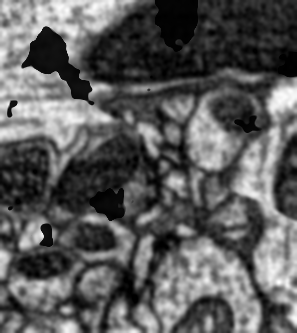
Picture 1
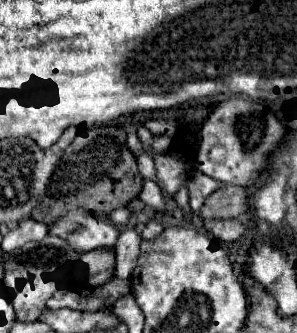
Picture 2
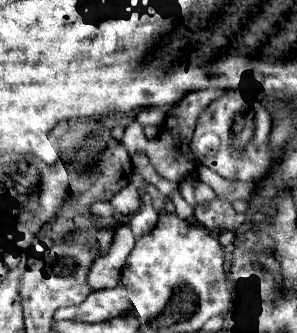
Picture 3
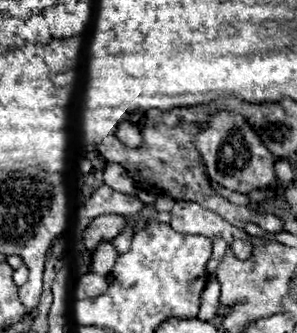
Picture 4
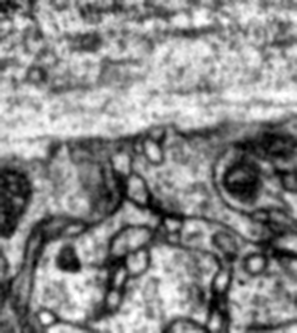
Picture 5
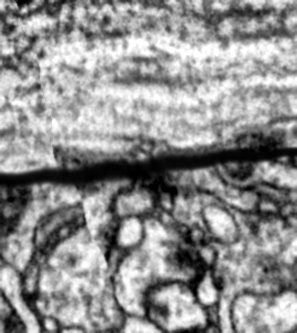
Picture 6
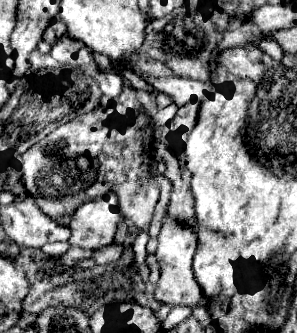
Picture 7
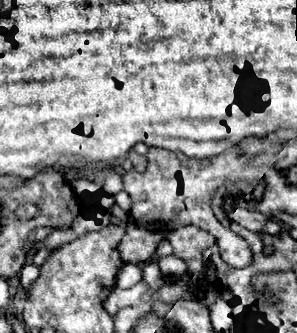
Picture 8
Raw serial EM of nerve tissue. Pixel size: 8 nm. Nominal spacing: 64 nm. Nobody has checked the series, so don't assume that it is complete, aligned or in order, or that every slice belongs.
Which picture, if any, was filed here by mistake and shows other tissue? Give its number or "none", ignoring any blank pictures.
7

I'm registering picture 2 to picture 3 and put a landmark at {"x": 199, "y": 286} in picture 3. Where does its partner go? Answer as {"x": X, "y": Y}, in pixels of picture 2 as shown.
{"x": 206, "y": 296}

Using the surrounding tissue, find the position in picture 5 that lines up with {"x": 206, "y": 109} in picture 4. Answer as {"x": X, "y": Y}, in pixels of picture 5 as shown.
{"x": 216, "y": 122}

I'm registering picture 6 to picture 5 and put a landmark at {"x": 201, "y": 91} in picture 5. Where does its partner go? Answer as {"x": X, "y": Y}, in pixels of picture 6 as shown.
{"x": 196, "y": 103}

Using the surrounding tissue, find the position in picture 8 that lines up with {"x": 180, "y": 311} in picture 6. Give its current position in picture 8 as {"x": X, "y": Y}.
{"x": 194, "y": 332}

